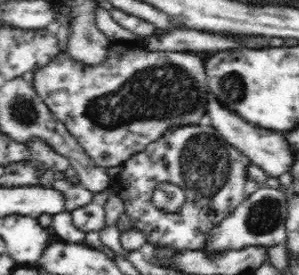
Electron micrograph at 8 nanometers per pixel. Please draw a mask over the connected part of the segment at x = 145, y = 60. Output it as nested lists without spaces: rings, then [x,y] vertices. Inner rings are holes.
[[[137,43],[126,44],[112,44],[108,59],[104,60],[103,64],[97,66],[88,66],[78,63],[78,61],[70,58],[70,54],[67,52],[59,53],[56,58],[52,58],[52,61],[46,66],[39,68],[35,72],[34,80],[32,84],[36,93],[39,94],[42,101],[46,104],[46,107],[62,122],[68,129],[68,132],[80,143],[80,146],[85,150],[88,156],[94,159],[96,165],[99,168],[108,169],[111,166],[120,166],[127,158],[130,158],[134,153],[142,152],[148,143],[155,141],[156,138],[160,137],[160,134],[164,134],[164,130],[168,127],[173,126],[202,126],[208,124],[205,115],[205,103],[208,98],[209,85],[208,76],[205,72],[205,67],[203,66],[204,60],[195,56],[195,54],[190,54],[190,52],[172,52],[172,51],[149,51],[144,50]]]

